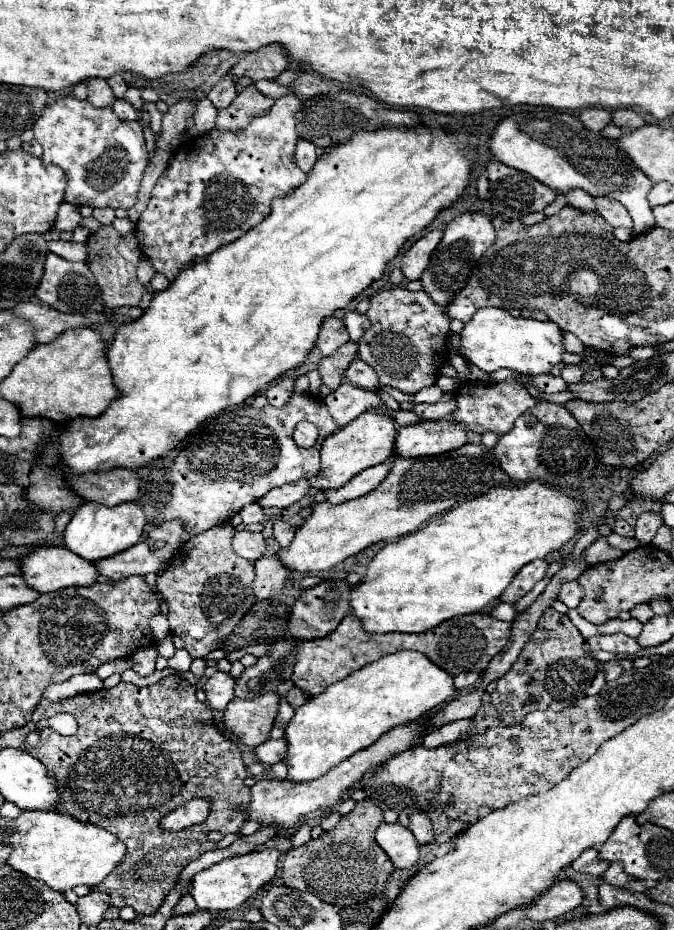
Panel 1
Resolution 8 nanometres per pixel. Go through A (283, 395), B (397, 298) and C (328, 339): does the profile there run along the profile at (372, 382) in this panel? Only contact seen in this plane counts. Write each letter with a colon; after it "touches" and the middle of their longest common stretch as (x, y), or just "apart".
A: apart
B: touches (370, 367)
C: apart

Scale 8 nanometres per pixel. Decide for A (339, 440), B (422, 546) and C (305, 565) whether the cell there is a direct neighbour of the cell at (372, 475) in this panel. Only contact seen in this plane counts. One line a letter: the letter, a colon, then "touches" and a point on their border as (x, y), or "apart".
A: touches (357, 474)
B: apart
C: touches (365, 493)

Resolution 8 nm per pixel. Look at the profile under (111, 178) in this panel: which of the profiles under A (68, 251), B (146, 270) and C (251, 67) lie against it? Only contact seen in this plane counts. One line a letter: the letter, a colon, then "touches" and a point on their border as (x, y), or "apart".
A: apart
B: apart
C: apart

